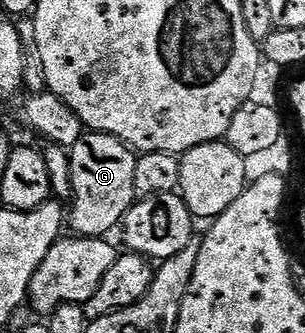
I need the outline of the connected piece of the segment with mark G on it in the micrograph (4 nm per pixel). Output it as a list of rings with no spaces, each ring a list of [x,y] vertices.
[[[86,133],[79,141],[75,141],[73,147],[68,148],[69,164],[71,165],[71,185],[73,194],[71,204],[67,211],[67,223],[74,227],[76,234],[81,237],[105,237],[113,226],[120,224],[125,218],[125,214],[133,208],[135,200],[138,198],[135,189],[135,165],[138,156],[132,147],[123,141],[119,141],[113,135],[102,135],[100,133]]]

